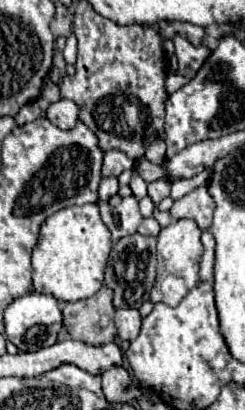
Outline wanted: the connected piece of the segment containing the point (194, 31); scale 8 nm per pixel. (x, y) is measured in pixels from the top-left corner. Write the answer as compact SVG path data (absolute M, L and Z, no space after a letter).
M171 21L171 23L167 23L165 25L165 29L161 29L161 33L163 31L175 31L175 33L179 33L179 35L183 35L189 43L193 43L193 45L201 45L201 41L203 41L203 37L205 37L205 29L203 27L199 27L199 25L193 25L193 23L181 23L181 21Z

